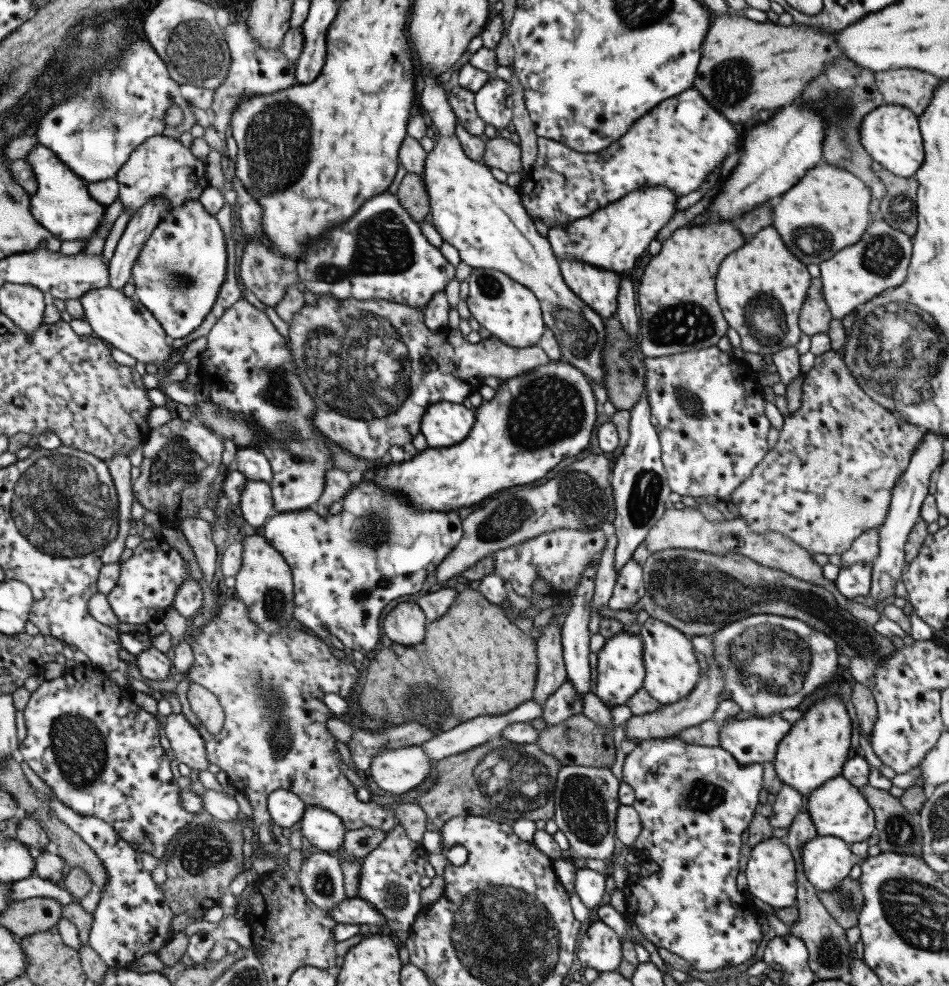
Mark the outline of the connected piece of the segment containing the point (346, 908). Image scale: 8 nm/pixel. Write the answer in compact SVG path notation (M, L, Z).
M356 897L343 900L341 904L333 906L333 910L329 910L326 914L339 924L386 926L385 919L377 913L373 905Z

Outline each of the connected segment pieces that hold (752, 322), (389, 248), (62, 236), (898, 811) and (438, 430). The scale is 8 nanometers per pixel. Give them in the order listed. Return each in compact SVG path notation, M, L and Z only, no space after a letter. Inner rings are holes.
M773 226L758 230L757 234L745 240L736 251L730 252L719 263L715 276L715 292L717 304L728 328L732 328L740 336L740 350L759 356L773 356L783 348L795 346L801 334L798 328L799 312L810 284L805 265L785 248Z
M384 192L377 193L375 196L365 200L365 202L359 206L359 210L357 210L349 220L341 222L340 225L330 226L325 231L325 234L321 234L319 238L315 238L312 243L308 244L304 253L296 260L296 275L300 278L303 286L315 297L331 294L331 296L337 298L337 300L345 300L345 298L349 297L358 301L387 300L387 302L393 302L393 304L405 304L405 306L423 310L435 292L443 292L443 290L445 290L447 282L453 278L454 266L451 266L451 264L443 258L438 248L431 246L431 244L426 241L426 238L421 234L418 223L419 222L414 221L408 216L408 212L399 204L394 195L391 193L385 194Z
M40 144L29 151L25 160L29 163L37 183L30 202L30 213L33 218L60 241L84 242L86 238L91 238L103 218L106 206L93 200L87 190L87 182L73 174L73 171L69 170L69 167L65 166L52 150Z
M869 785L861 790L874 813L874 831L880 852L919 857L923 842L917 817L907 813L898 798L893 798L888 790L877 790Z
M439 401L426 408L420 422L420 433L431 448L448 447L461 442L475 422L473 409L461 404Z

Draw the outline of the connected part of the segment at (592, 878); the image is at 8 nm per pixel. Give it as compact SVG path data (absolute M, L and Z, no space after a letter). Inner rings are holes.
M587 867L578 868L574 874L574 891L583 906L595 911L601 906L605 894L605 876Z

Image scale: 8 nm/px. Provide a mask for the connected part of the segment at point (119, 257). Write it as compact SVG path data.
M163 197L146 200L130 217L125 225L111 259L107 262L109 288L121 288L130 280L130 270L137 255L143 250L146 238L160 221L162 212L168 208Z

